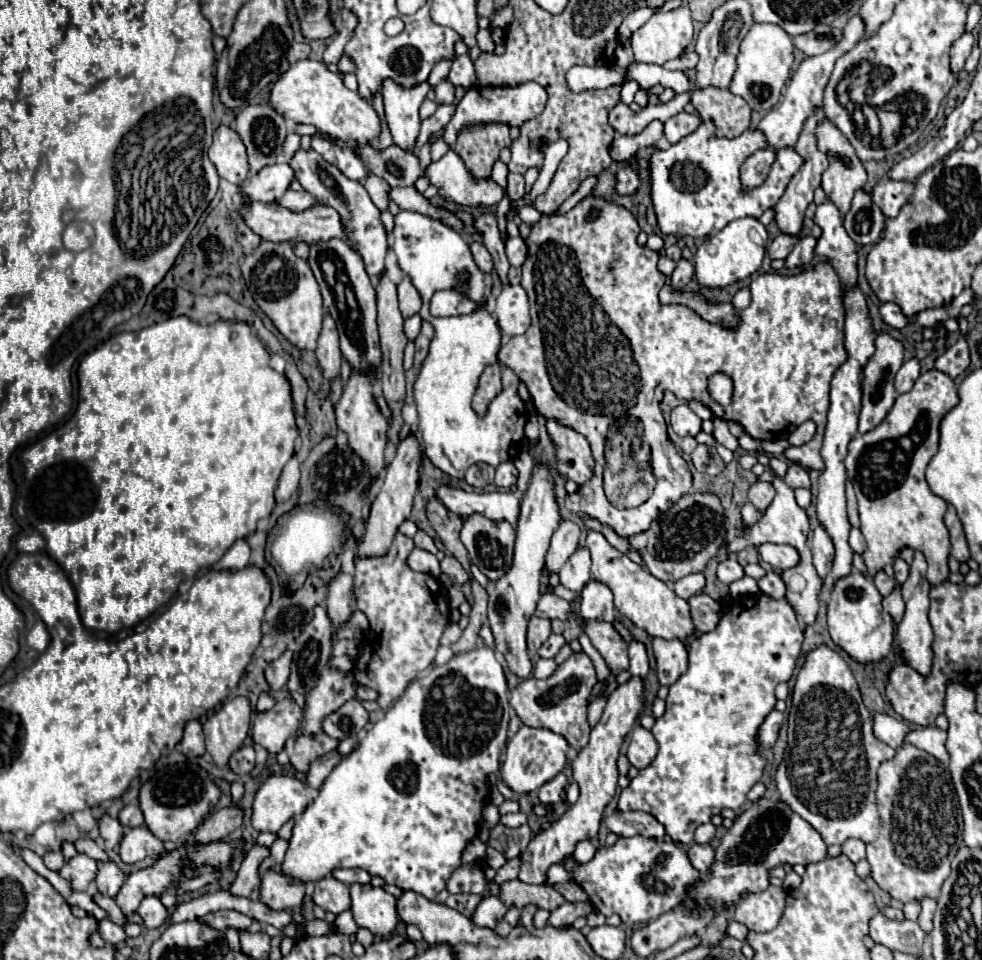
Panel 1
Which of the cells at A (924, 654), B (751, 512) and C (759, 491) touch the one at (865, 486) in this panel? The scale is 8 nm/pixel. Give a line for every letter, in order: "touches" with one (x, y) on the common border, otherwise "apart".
A: touches (926, 563)
B: apart
C: apart

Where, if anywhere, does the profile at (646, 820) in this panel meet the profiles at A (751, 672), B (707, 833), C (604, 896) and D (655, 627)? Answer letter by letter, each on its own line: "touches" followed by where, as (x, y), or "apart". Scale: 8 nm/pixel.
A: touches (646, 813)
B: apart
C: touches (641, 835)
D: apart

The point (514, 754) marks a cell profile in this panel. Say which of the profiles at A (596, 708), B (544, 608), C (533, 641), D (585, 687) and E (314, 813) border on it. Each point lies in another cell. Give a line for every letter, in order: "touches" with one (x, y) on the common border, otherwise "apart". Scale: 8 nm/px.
A: apart
B: apart
C: apart
D: touches (552, 731)
E: touches (502, 755)

